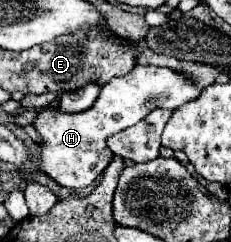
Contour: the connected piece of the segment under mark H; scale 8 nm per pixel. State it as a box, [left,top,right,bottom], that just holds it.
[33,64,201,190]

